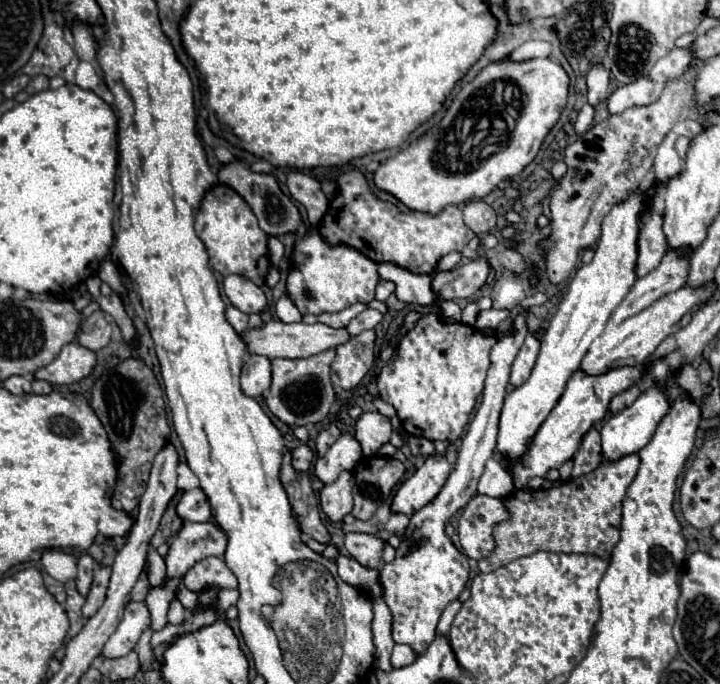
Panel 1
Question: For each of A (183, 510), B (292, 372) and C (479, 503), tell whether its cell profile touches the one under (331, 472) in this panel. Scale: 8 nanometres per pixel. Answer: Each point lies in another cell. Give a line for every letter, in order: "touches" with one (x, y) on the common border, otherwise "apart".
A: apart
B: apart
C: apart

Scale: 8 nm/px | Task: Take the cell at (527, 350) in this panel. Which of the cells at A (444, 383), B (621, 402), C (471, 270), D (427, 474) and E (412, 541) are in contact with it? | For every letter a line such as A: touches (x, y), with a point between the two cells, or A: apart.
A: apart
B: apart
C: apart
D: apart
E: touches (515, 357)

